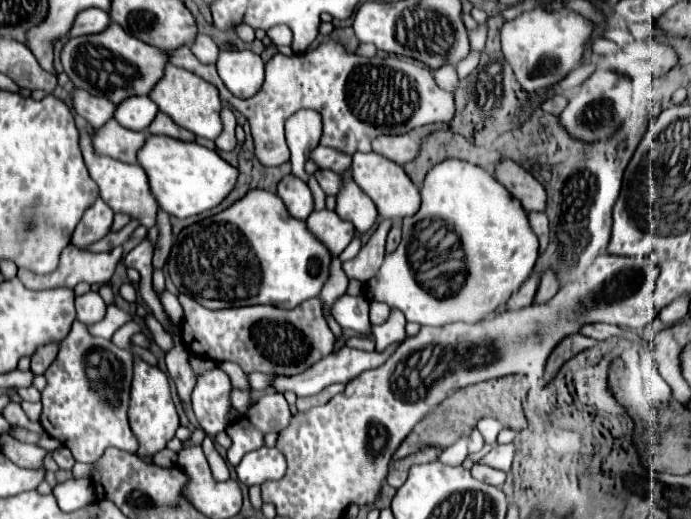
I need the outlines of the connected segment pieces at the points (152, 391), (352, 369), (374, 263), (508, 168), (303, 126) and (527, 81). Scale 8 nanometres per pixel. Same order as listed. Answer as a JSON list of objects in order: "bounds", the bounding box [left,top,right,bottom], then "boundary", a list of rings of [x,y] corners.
[{"bounds":[129,353,179,457],"boundary":[[[133,353],[133,383],[131,383],[131,401],[129,401],[129,423],[131,431],[139,439],[139,457],[153,457],[161,449],[165,449],[167,441],[175,437],[175,431],[179,427],[179,415],[175,409],[175,403],[171,399],[171,389],[167,375],[145,363],[139,355]]]},{"bounds":[269,345,397,397],"boundary":[[[397,345],[389,347],[385,353],[367,353],[367,351],[359,351],[359,349],[351,349],[351,347],[341,347],[339,351],[327,355],[323,361],[319,361],[317,365],[313,365],[311,369],[307,369],[305,373],[301,375],[295,375],[295,377],[275,377],[269,387],[273,387],[277,393],[285,393],[285,391],[293,391],[297,397],[309,397],[309,395],[315,395],[315,393],[321,393],[327,385],[333,385],[333,383],[349,383],[351,379],[355,379],[357,375],[361,375],[363,371],[367,369],[375,369],[379,365],[383,365],[387,361],[387,357],[395,351]]]},{"bounds":[343,219,391,283],"boundary":[[[381,219],[375,233],[369,239],[369,243],[365,247],[361,247],[361,253],[355,259],[343,263],[343,271],[347,273],[349,279],[367,283],[379,271],[383,257],[385,257],[385,241],[387,241],[389,229],[391,229],[391,221]]]},{"bounds":[495,159,547,213],"boundary":[[[503,159],[495,169],[495,179],[509,189],[509,193],[519,199],[527,213],[543,213],[547,209],[547,193],[543,185],[517,163]]]},{"bounds":[285,109,321,183],"boundary":[[[311,109],[297,111],[285,121],[285,137],[291,151],[291,173],[307,183],[309,175],[305,173],[305,161],[311,149],[319,145],[321,115]]]},{"bounds":[501,9,593,93],"boundary":[[[535,9],[503,25],[501,47],[503,47],[503,55],[509,61],[519,85],[527,93],[533,93],[533,91],[555,85],[573,67],[579,65],[583,47],[591,31],[593,31],[593,23],[573,11],[561,9],[557,13],[547,13],[543,9]]]}]

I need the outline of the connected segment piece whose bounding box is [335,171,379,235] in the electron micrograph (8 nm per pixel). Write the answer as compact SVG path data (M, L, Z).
M349 171L343 175L345 183L341 193L337 195L337 209L335 213L345 219L351 221L355 225L355 229L363 235L367 233L375 221L377 221L377 207L373 205L373 201L355 185L355 181L351 179Z

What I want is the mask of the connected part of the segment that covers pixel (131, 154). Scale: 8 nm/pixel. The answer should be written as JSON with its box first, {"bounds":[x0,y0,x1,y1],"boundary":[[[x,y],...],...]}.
{"bounds":[93,121,147,165],"boundary":[[[109,121],[103,129],[95,131],[93,145],[101,155],[109,155],[123,163],[137,165],[137,153],[145,145],[147,135],[143,131],[131,131],[121,127],[117,121]]]}

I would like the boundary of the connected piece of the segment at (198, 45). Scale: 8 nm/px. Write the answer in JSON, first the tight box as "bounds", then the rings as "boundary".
{"bounds":[191,35,219,63],"boundary":[[[197,35],[195,43],[191,45],[193,55],[201,61],[201,63],[217,63],[219,57],[219,47],[215,45],[215,41],[207,35]]]}

